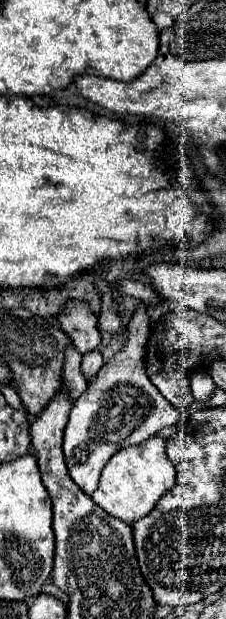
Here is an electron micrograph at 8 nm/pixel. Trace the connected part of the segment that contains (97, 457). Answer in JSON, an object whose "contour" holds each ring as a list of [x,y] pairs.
{"contour":[[[146,303],[134,311],[128,323],[128,341],[122,351],[106,363],[88,389],[76,399],[68,425],[64,429],[64,457],[72,481],[86,493],[92,495],[98,487],[100,471],[106,461],[122,447],[142,443],[154,437],[162,427],[178,423],[180,411],[174,409],[164,395],[152,385],[144,367],[144,347],[150,337],[150,317]]]}

